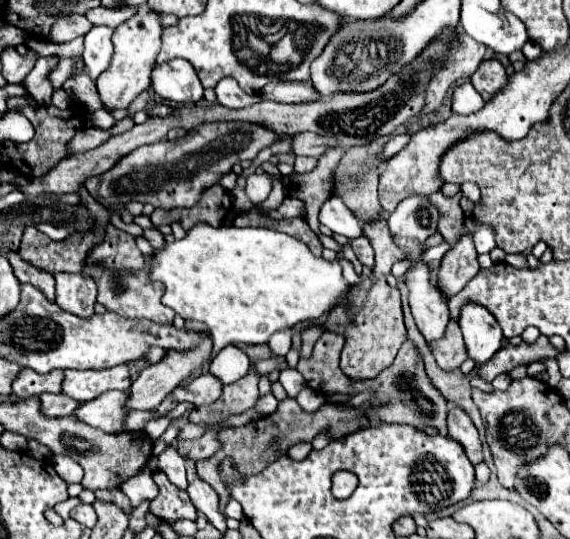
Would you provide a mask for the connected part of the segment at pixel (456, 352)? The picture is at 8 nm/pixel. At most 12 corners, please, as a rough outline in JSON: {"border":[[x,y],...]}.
{"border":[[457,322],[431,352],[443,370],[457,370],[467,360]]}

